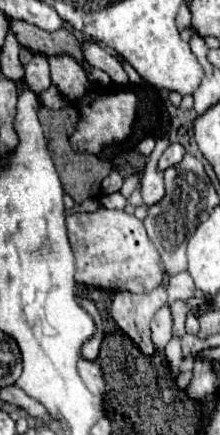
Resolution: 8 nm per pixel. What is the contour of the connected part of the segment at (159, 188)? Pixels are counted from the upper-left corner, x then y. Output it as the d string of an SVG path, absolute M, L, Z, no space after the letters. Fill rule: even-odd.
M167 138L157 140L155 150L147 158L147 168L145 168L145 174L143 174L143 180L141 180L141 194L143 194L143 200L145 200L147 206L153 206L159 200L163 200L165 186L163 186L163 174L157 170L157 160L167 146L169 146Z

